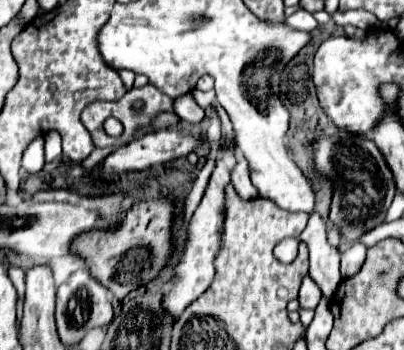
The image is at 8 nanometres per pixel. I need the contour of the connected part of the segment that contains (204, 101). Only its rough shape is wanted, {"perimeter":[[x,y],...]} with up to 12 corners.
{"perimeter":[[213,89],[192,93],[196,103],[203,109],[212,106],[216,93]]}

